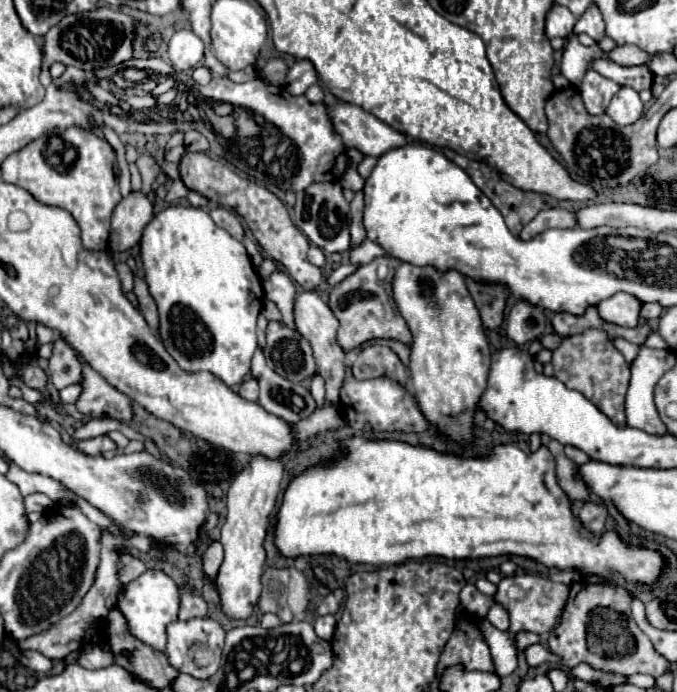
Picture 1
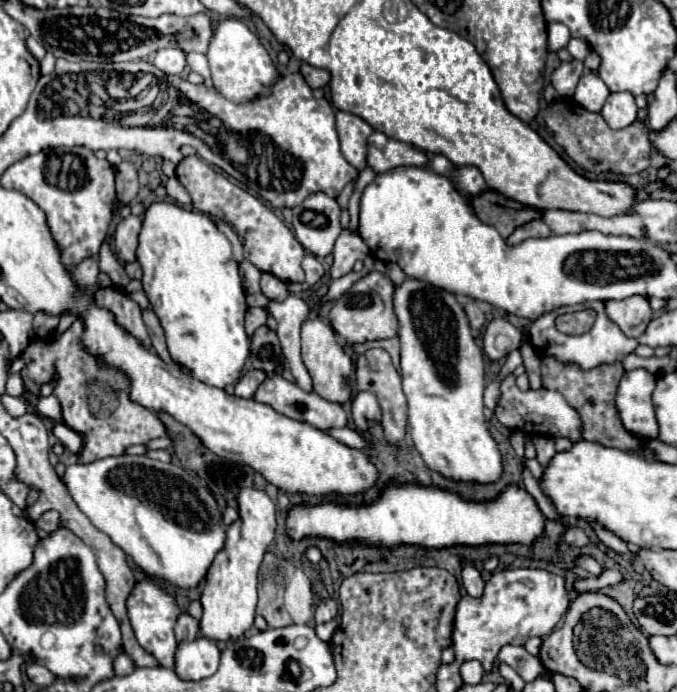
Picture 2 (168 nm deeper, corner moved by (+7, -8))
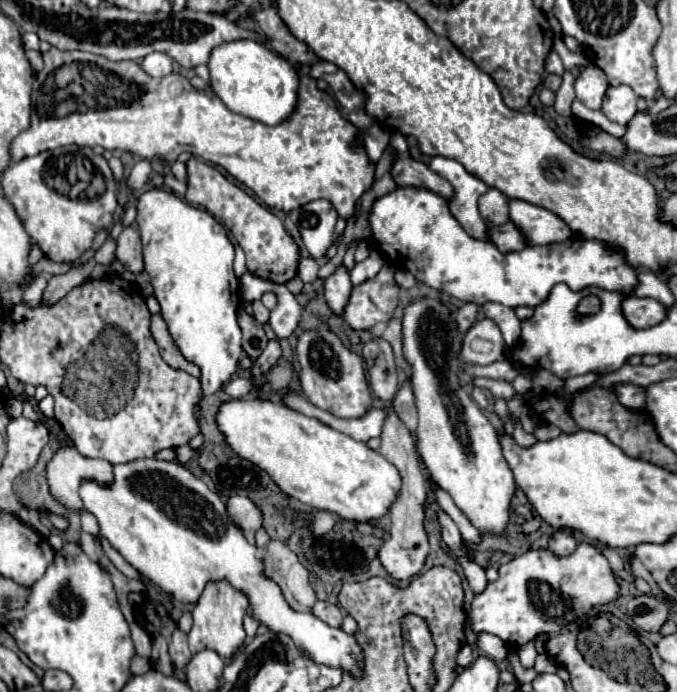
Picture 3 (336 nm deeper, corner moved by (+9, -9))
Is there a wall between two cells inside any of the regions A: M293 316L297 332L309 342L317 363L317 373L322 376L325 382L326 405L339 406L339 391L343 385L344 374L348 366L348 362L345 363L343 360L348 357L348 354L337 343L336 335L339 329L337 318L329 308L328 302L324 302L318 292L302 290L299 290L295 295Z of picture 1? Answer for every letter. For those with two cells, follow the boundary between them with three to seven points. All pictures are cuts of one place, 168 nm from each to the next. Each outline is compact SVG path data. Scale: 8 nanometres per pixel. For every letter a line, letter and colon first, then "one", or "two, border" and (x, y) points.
A: one

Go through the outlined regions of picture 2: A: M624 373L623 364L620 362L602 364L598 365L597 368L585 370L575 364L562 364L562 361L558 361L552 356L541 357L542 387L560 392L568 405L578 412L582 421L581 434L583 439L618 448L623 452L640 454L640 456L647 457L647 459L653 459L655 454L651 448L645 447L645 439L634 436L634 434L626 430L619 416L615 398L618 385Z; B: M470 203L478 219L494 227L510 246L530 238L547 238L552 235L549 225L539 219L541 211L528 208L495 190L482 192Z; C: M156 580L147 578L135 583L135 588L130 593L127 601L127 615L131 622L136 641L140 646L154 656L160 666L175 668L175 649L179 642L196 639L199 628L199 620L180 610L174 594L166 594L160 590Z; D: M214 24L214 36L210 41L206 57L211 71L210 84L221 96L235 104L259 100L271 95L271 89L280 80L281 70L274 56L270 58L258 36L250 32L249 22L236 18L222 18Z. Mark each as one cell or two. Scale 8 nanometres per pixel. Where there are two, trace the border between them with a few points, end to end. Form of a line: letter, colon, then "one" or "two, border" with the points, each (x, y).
A: one
B: two, border (538, 219), (532, 219), (518, 226), (505, 239)
C: two, border (183, 612), (177, 618), (173, 627), (175, 640), (178, 643)
D: one

